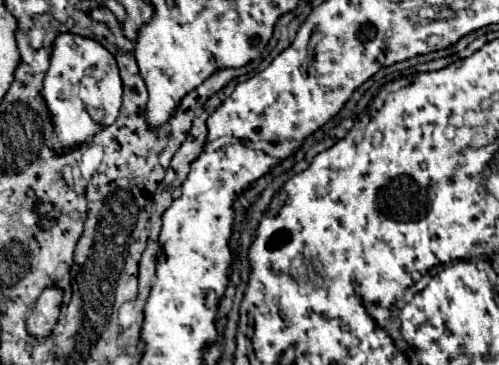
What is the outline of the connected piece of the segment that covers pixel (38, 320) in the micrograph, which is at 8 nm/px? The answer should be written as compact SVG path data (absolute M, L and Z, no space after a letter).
M47 288L39 296L31 316L27 318L29 334L33 334L35 338L47 338L53 332L53 326L59 318L59 308L61 308L61 290Z

